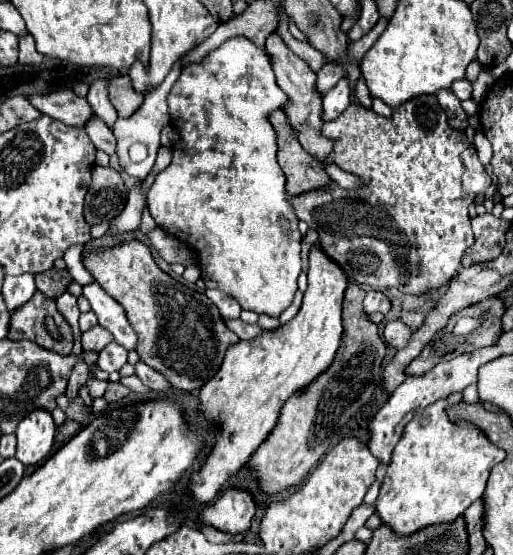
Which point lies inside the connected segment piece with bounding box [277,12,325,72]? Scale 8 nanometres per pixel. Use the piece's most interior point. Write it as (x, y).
(315, 59)

